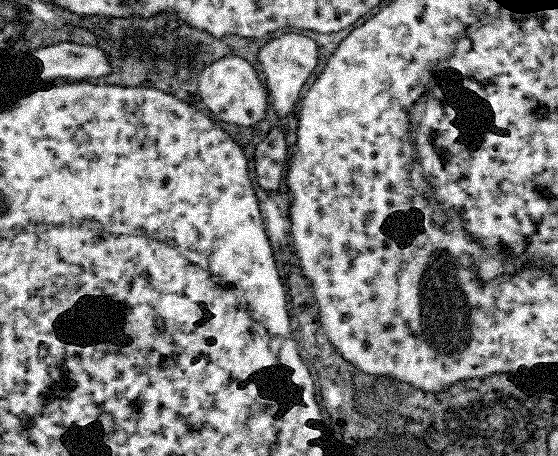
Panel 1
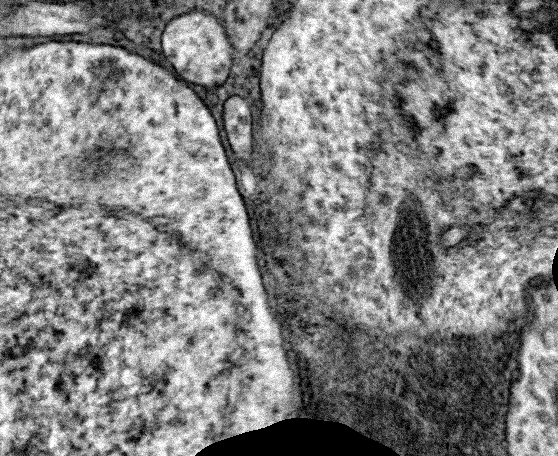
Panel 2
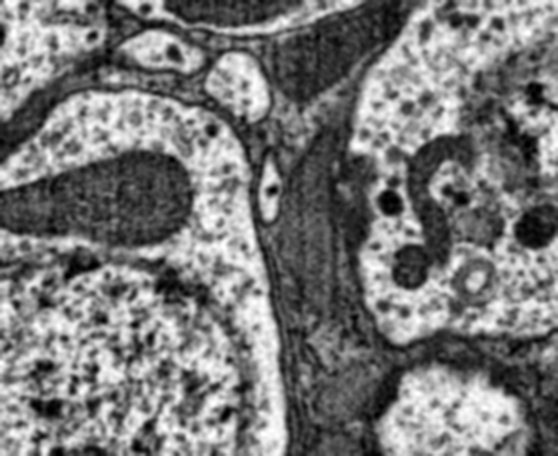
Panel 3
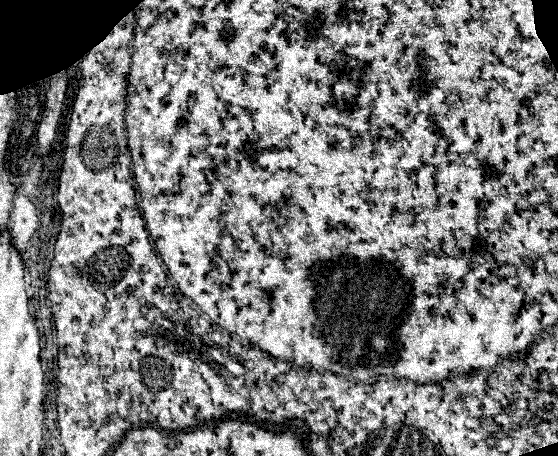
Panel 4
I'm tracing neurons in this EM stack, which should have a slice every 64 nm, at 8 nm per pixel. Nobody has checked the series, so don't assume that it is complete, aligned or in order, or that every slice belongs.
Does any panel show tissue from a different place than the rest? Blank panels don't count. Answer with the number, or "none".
4

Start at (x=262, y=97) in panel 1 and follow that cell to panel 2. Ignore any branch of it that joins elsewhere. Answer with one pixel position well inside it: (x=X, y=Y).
(x=196, y=43)

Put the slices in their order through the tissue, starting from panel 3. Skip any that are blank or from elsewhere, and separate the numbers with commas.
3, 2, 1

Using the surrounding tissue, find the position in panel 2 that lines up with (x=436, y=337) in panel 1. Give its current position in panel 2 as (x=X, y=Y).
(x=405, y=294)

